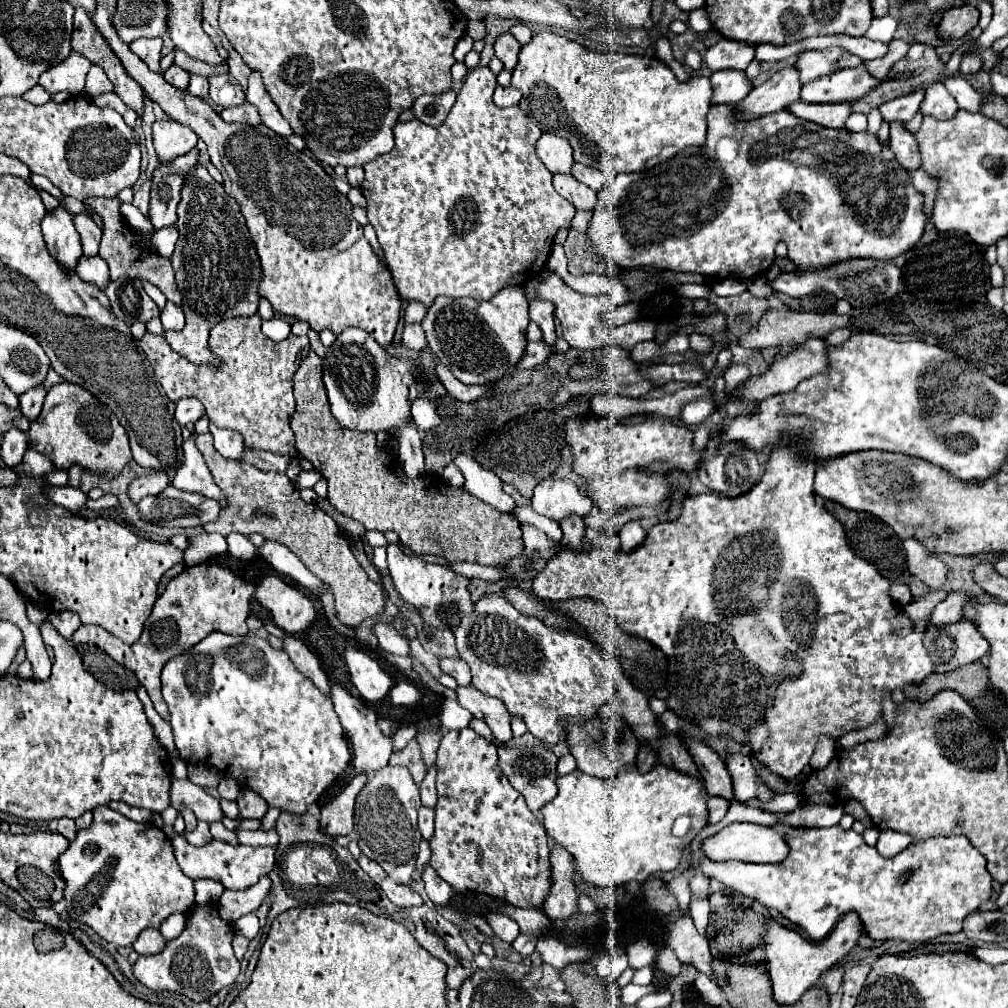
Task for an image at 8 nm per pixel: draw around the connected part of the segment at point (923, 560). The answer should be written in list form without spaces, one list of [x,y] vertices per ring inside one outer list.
[[[907,539],[903,541],[905,555],[907,555],[907,567],[911,575],[917,575],[923,583],[927,583],[931,589],[939,589],[945,583],[947,567],[937,559],[935,553],[929,553],[919,541]]]

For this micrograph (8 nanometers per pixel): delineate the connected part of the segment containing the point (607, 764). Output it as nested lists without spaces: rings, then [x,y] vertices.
[[[595,717],[587,721],[587,725],[583,723],[581,727],[575,727],[575,725],[569,725],[569,727],[573,733],[569,733],[567,743],[571,747],[573,757],[577,759],[579,771],[599,779],[615,779],[623,767],[635,765],[639,741],[623,719],[611,719],[605,723],[599,717]]]

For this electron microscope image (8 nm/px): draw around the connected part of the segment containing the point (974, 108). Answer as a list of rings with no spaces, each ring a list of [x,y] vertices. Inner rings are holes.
[[[949,77],[945,81],[947,91],[955,97],[959,109],[969,111],[969,113],[979,113],[981,105],[983,105],[983,95],[979,95],[965,79],[959,77]]]

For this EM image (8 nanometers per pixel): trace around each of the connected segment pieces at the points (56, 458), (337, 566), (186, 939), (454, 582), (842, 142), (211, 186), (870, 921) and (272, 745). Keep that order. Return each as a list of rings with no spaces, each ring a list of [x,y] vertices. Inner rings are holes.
[[[67,381],[49,389],[41,415],[31,423],[27,437],[31,449],[43,453],[57,469],[65,471],[79,465],[95,475],[113,479],[131,461],[129,437],[119,419],[107,413],[107,407],[99,405],[89,391]]]
[[[197,435],[195,445],[205,457],[205,463],[213,475],[213,481],[225,491],[227,499],[231,501],[229,507],[221,509],[219,519],[215,523],[203,525],[207,533],[221,533],[227,537],[229,533],[237,531],[243,535],[261,533],[265,539],[283,543],[289,547],[291,553],[295,553],[301,563],[315,573],[319,579],[323,579],[331,589],[335,589],[337,595],[337,609],[341,611],[339,619],[347,625],[357,627],[365,619],[383,613],[385,607],[385,593],[377,583],[373,583],[367,573],[357,563],[347,535],[339,535],[337,523],[319,507],[309,505],[301,499],[299,489],[291,483],[291,479],[285,473],[265,473],[257,467],[245,463],[245,461],[229,461],[223,459],[211,441],[211,435]],[[321,531],[335,531],[335,533],[321,533]]]
[[[195,905],[185,915],[187,923],[183,933],[169,941],[161,953],[141,955],[133,965],[133,975],[153,991],[173,991],[201,1003],[211,999],[219,989],[235,983],[239,975],[239,961],[231,947],[233,927],[221,921],[213,905]]]
[[[391,543],[387,547],[387,567],[397,593],[403,601],[419,611],[425,625],[433,629],[457,629],[459,621],[467,613],[471,613],[473,599],[469,595],[469,579],[453,573],[449,567],[427,563],[421,557],[407,555],[397,543]]]
[[[713,105],[709,109],[707,121],[709,121],[709,133],[707,133],[705,145],[683,149],[673,159],[663,161],[647,171],[617,175],[601,193],[597,193],[599,203],[593,211],[593,217],[587,229],[589,251],[597,257],[597,263],[605,267],[615,267],[615,269],[655,267],[659,271],[689,271],[689,273],[701,273],[701,275],[719,277],[719,279],[727,279],[727,277],[749,279],[755,275],[765,275],[765,271],[773,265],[775,245],[779,241],[785,241],[789,259],[799,271],[827,269],[849,259],[895,259],[899,255],[905,255],[909,249],[913,249],[919,243],[925,229],[923,195],[915,191],[915,187],[909,183],[907,171],[897,167],[891,149],[881,145],[875,135],[869,135],[865,131],[849,133],[845,129],[827,129],[817,123],[797,119],[785,109],[777,113],[769,113],[767,117],[759,117],[753,121],[733,121],[731,105]]]
[[[195,165],[187,173],[187,181],[183,181],[181,189],[181,201],[179,201],[179,219],[177,219],[177,231],[179,241],[175,247],[175,253],[171,257],[177,289],[183,297],[183,311],[185,311],[185,327],[183,331],[167,331],[165,339],[167,343],[187,361],[191,363],[203,363],[203,365],[219,365],[219,359],[209,351],[207,337],[213,325],[217,325],[223,319],[231,317],[251,317],[257,313],[259,303],[259,277],[261,277],[261,265],[259,257],[255,253],[255,245],[251,241],[251,235],[245,225],[245,217],[239,211],[239,205],[233,197],[229,197],[221,183],[217,183],[203,165]]]
[[[835,827],[815,829],[789,829],[791,853],[783,863],[777,865],[757,865],[757,863],[715,863],[701,857],[697,871],[709,875],[711,879],[721,881],[735,895],[747,895],[769,909],[777,909],[789,921],[799,925],[809,939],[825,939],[839,917],[849,911],[855,911],[869,937],[873,939],[901,939],[901,941],[927,941],[943,933],[959,933],[963,929],[963,919],[977,911],[979,905],[987,903],[991,897],[991,875],[985,869],[985,857],[967,841],[967,837],[929,837],[917,841],[897,853],[891,859],[885,859],[877,853],[875,847],[869,847],[863,835],[853,829]]]
[[[215,631],[193,649],[173,657],[163,667],[161,681],[181,759],[187,763],[209,763],[221,775],[233,777],[241,787],[261,795],[269,807],[305,815],[307,807],[349,765],[349,743],[329,697],[291,665],[285,651],[273,649],[261,637],[235,637]]]

